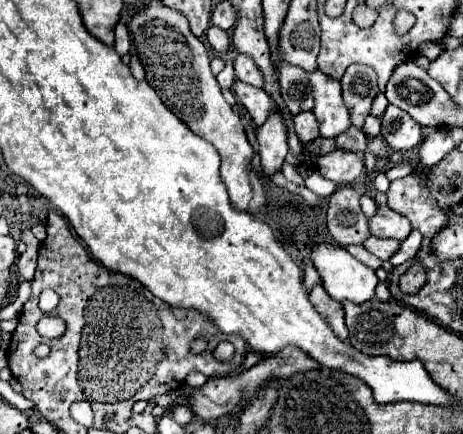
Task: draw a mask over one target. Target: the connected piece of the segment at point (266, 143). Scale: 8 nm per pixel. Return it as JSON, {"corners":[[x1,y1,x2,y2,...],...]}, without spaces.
{"corners":[[272,112,270,118,262,128,258,128,258,144,260,144,260,158,262,158,262,172,264,176,274,176,288,154,286,144,286,128,284,118,280,112]]}

